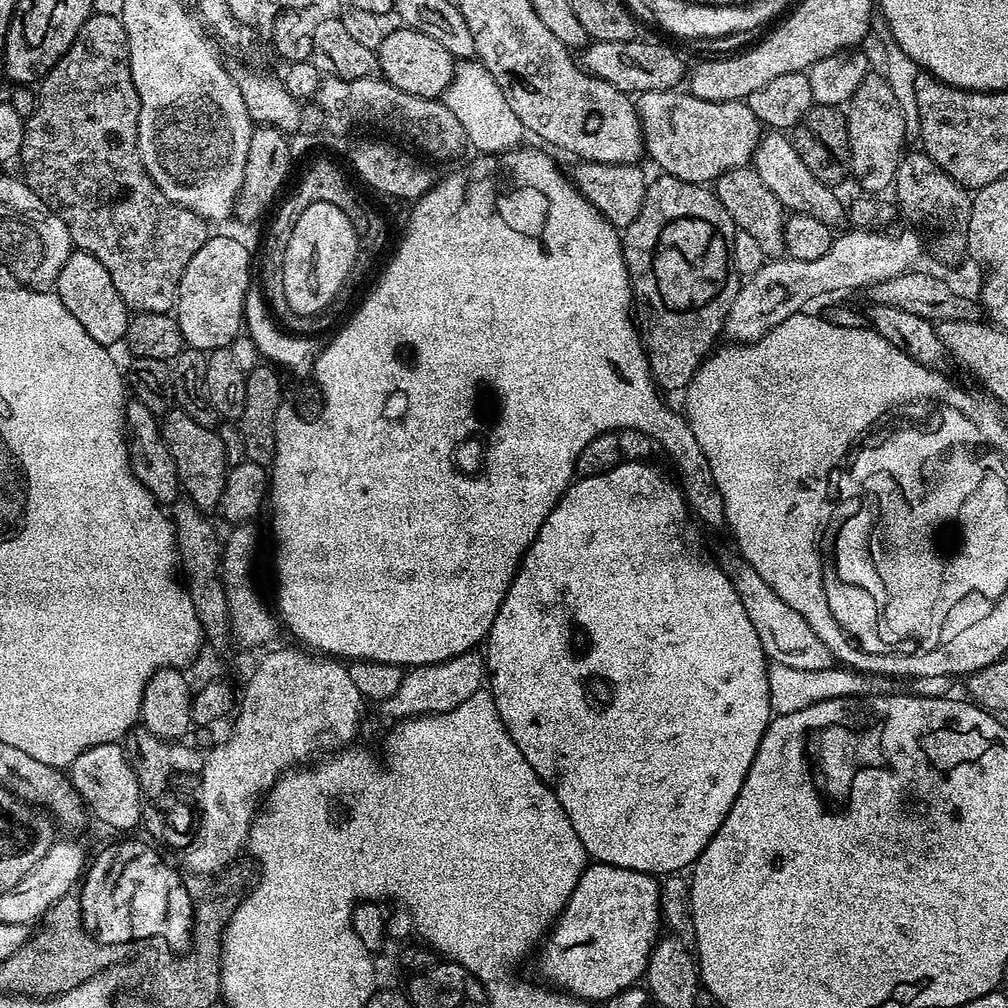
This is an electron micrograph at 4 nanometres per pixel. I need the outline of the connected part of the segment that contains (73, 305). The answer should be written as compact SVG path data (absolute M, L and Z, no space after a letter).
M73 250L69 254L58 274L54 291L62 306L66 306L66 310L70 310L74 318L78 318L82 330L86 330L86 334L90 334L94 342L113 346L112 344L119 345L123 341L130 319L130 309L118 294L118 290L114 290L114 282L110 282L106 266L102 266L102 262L98 262L92 252Z

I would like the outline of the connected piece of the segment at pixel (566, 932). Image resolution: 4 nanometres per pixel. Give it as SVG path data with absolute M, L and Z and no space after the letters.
M592 862L584 869L568 905L560 913L550 935L543 941L544 961L540 968L546 979L557 984L553 984L557 989L567 990L573 997L585 1002L607 1002L611 996L617 996L619 992L625 992L645 979L648 959L652 957L652 949L662 936L660 928L662 932L660 885L655 875Z

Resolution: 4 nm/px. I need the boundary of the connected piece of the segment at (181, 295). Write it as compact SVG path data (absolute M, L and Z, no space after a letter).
M209 235L208 240L190 258L176 290L174 319L185 345L192 348L227 349L241 335L244 321L244 299L248 277L248 248L232 236Z

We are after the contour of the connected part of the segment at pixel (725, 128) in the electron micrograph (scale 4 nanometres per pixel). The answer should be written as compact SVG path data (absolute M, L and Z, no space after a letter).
M673 90L671 92L642 92L639 93L638 99L635 101L636 111L640 114L640 128L644 132L644 151L647 159L652 159L654 163L660 167L661 173L673 176L679 180L685 180L691 184L701 186L711 185L724 172L729 172L735 168L743 168L753 163L756 155L756 147L760 144L762 135L762 125L760 119L752 113L750 106L743 100L703 100L697 96L693 96L687 90Z

